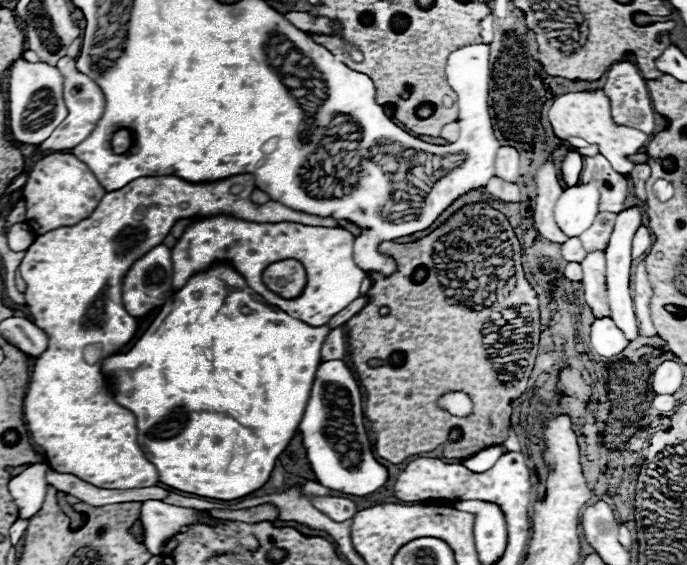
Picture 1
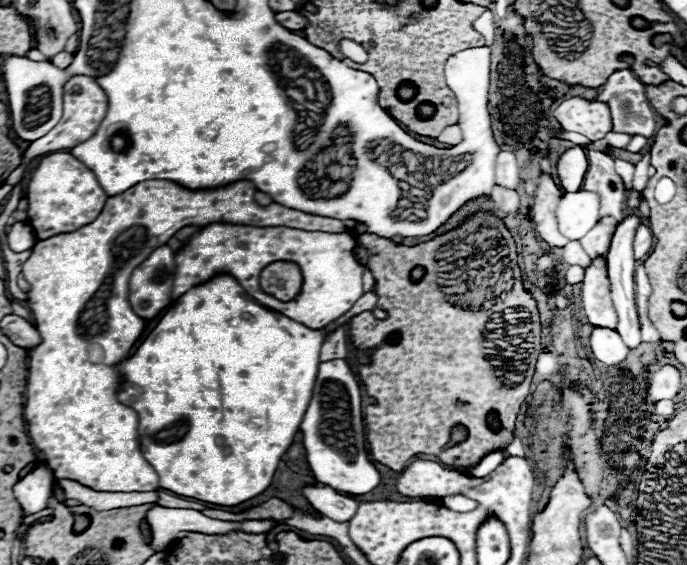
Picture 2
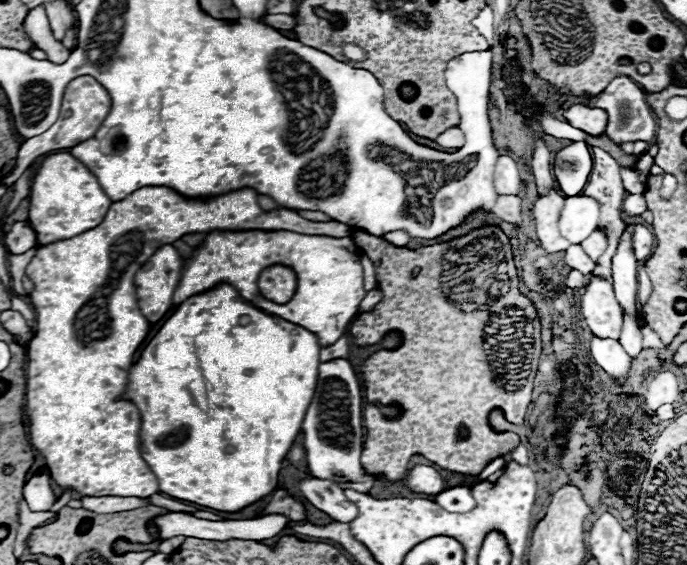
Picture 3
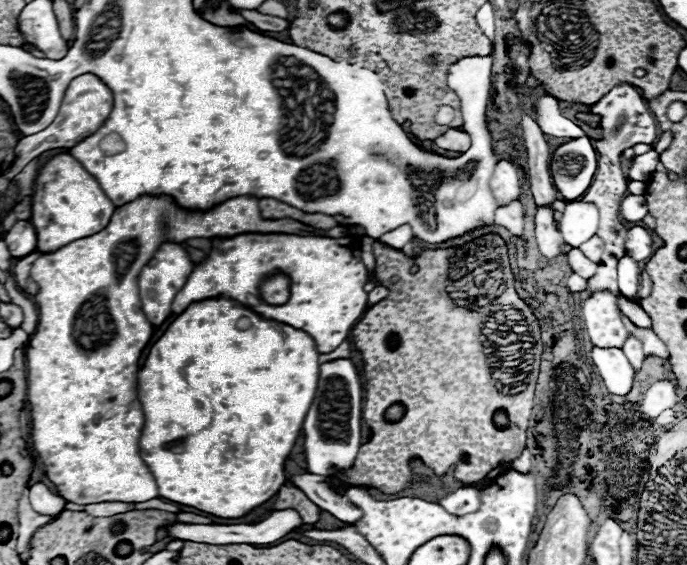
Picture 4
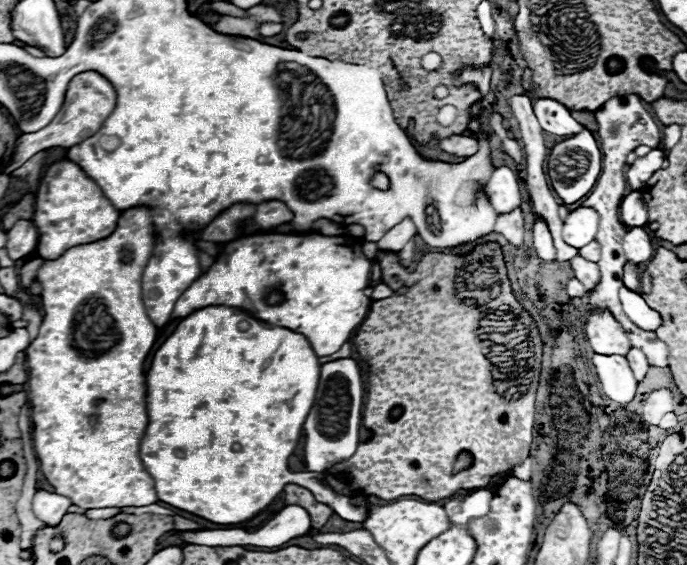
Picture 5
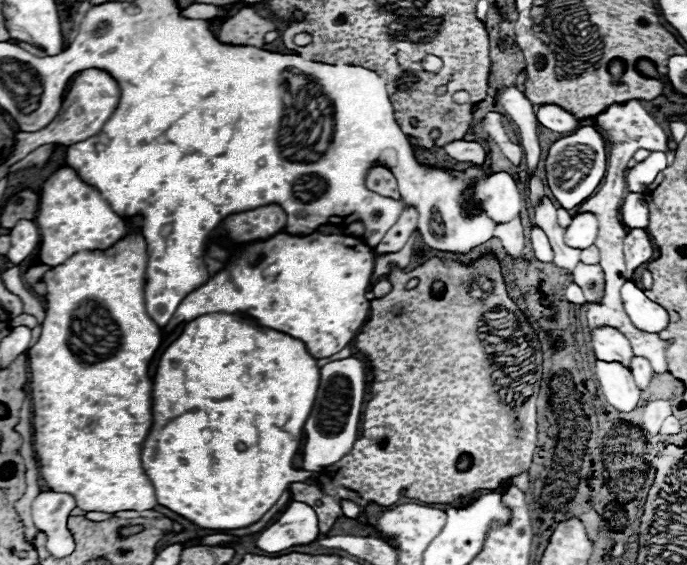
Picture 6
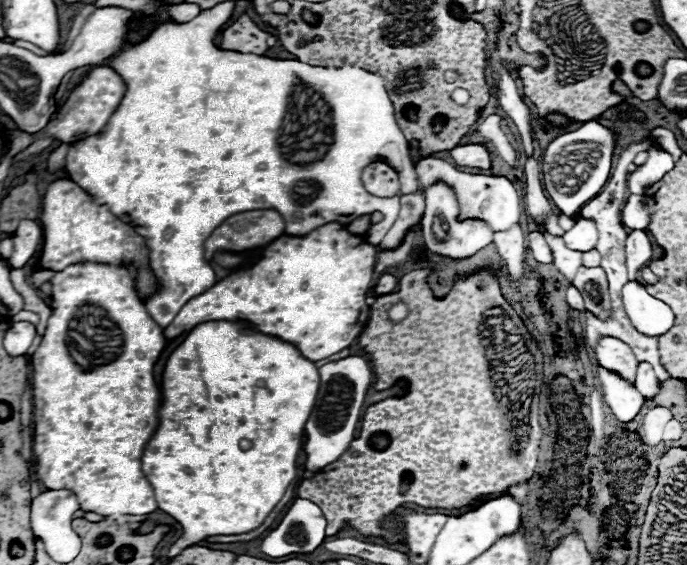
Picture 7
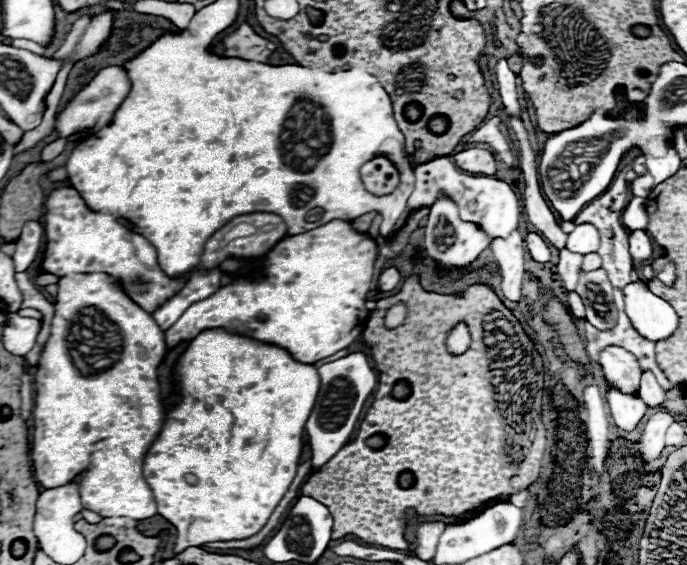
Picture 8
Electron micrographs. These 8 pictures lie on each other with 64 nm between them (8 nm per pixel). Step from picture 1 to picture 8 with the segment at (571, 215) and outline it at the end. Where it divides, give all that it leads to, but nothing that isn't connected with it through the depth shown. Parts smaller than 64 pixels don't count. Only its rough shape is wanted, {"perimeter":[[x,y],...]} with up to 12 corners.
{"perimeter":[[578,224],[566,248],[578,254],[596,252],[600,234],[592,224]]}

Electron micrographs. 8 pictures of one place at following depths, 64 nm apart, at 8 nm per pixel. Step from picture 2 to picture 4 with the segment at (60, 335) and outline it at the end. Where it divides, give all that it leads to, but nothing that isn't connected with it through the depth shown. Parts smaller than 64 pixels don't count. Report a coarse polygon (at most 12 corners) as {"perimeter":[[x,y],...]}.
{"perimeter":[[164,194],[42,252],[32,446],[68,502],[146,502],[138,276],[162,242],[284,232]]}

